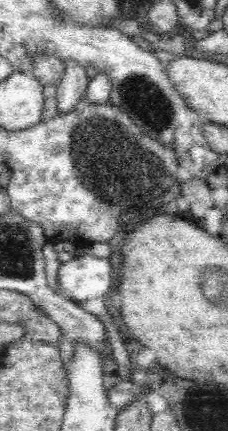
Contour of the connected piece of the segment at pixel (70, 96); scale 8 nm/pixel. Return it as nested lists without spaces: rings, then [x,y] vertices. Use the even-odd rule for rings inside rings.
[[[63,61],[65,74],[63,81],[57,86],[57,112],[67,114],[86,96],[90,78],[86,70],[75,61]]]

